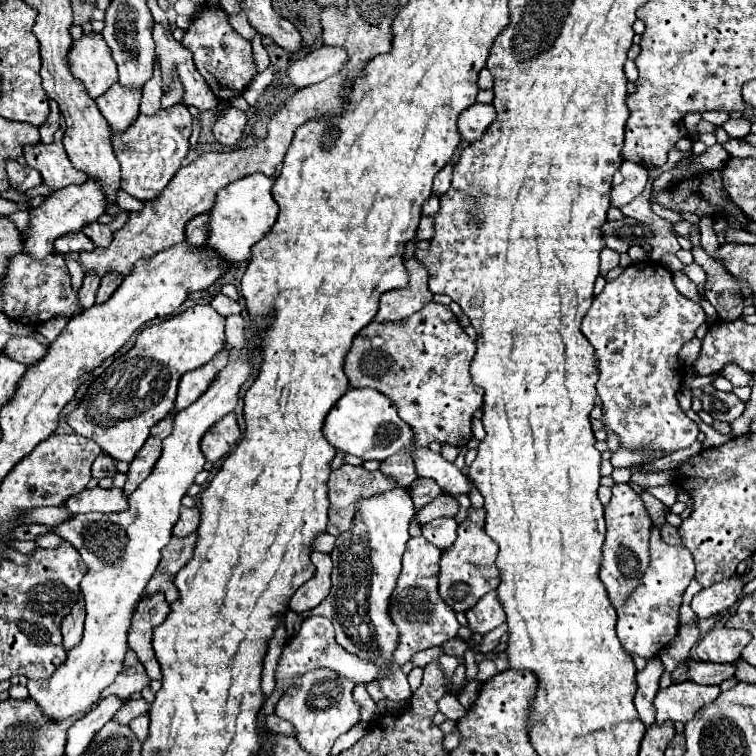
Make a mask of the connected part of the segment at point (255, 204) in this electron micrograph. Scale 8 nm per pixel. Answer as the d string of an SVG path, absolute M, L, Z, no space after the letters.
M247 175L237 183L221 189L217 193L215 207L211 209L211 223L209 223L209 239L207 247L213 247L229 265L249 261L251 247L271 229L277 219L279 207L271 195L273 181L267 175Z

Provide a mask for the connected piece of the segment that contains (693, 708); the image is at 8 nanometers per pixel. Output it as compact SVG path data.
M691 681L683 683L671 683L667 689L661 689L655 695L655 723L665 721L681 721L687 723L695 717L695 713L715 701L719 697L721 689L717 685L697 685Z

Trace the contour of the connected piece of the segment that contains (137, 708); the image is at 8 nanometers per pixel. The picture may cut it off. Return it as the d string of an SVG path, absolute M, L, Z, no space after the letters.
M139 699L139 701L127 701L121 707L121 711L117 713L117 717L113 717L113 721L119 723L119 725L129 725L131 719L135 719L139 715L145 715L147 711L149 711L149 705L143 699Z

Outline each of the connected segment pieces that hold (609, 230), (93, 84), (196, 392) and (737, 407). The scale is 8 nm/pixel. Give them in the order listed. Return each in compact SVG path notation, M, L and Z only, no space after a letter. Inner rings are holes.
M623 217L621 221L607 221L603 225L605 245L619 253L625 253L633 245L645 245L647 237L649 237L649 227L631 217Z
M99 33L83 35L69 49L71 75L83 83L91 99L103 95L117 81L117 65Z
M223 349L209 363L205 363L199 369L193 369L193 371L189 371L181 377L177 399L175 399L175 411L181 411L185 407L189 407L193 401L199 399L199 395L203 395L207 391L207 387L211 385L211 381L217 375L217 371L221 371L225 367L227 355L229 355L229 351Z
M715 391L711 395L703 393L701 401L703 401L703 411L707 411L717 421L733 423L745 411L745 403L735 393L721 393L721 391Z

